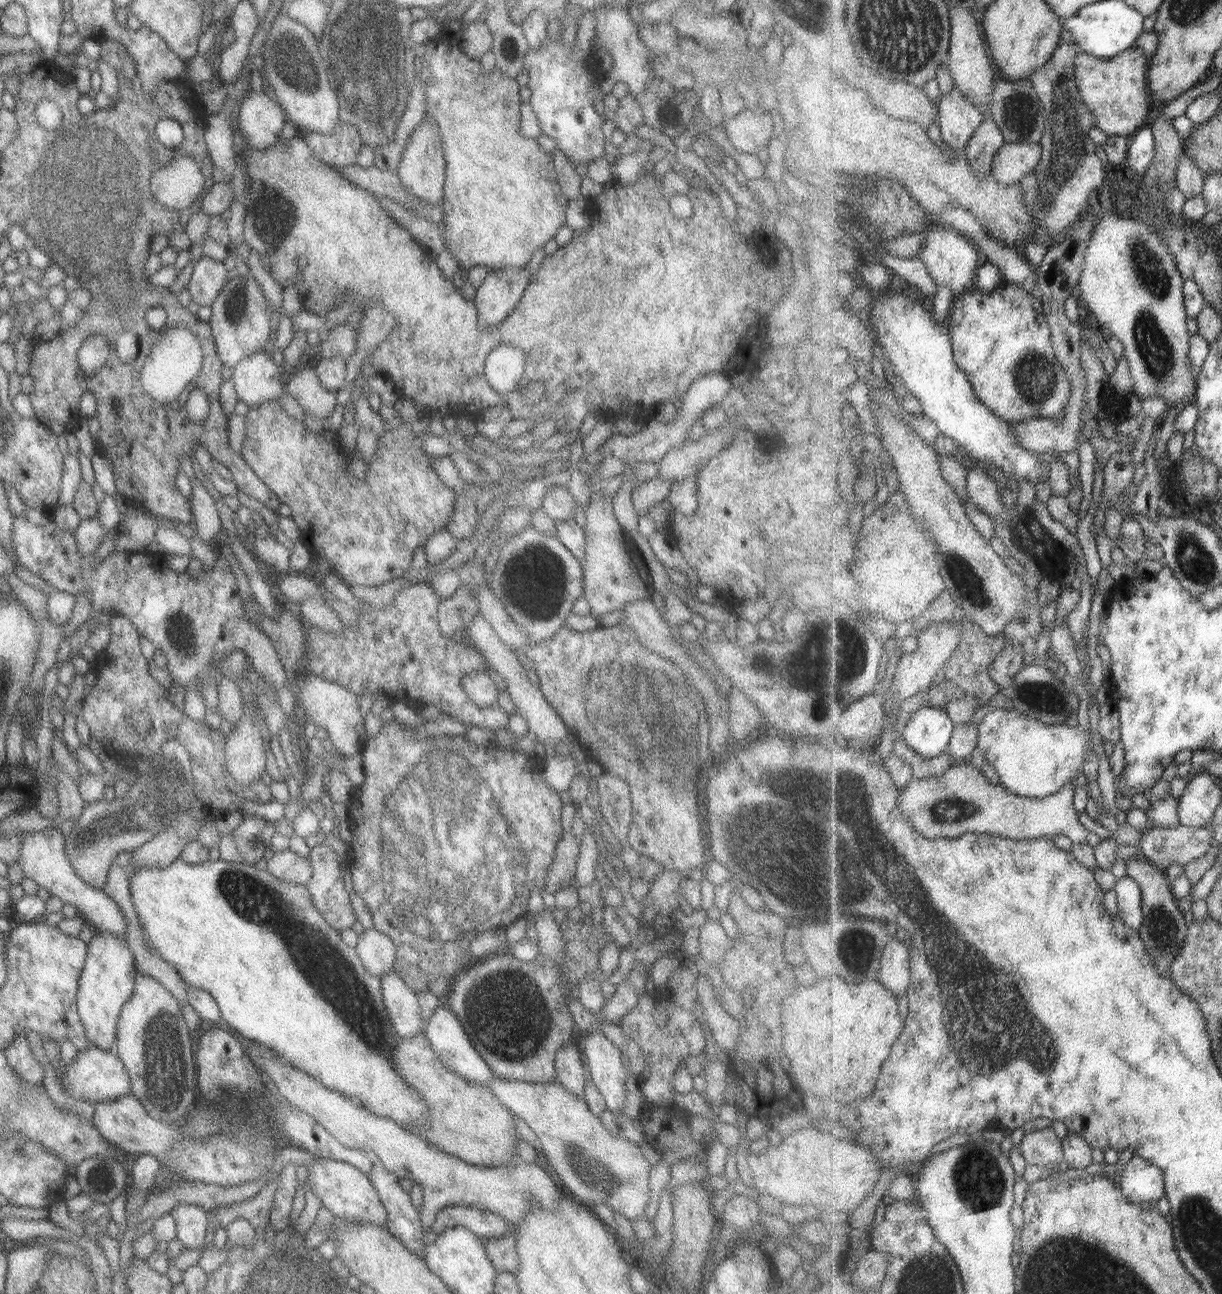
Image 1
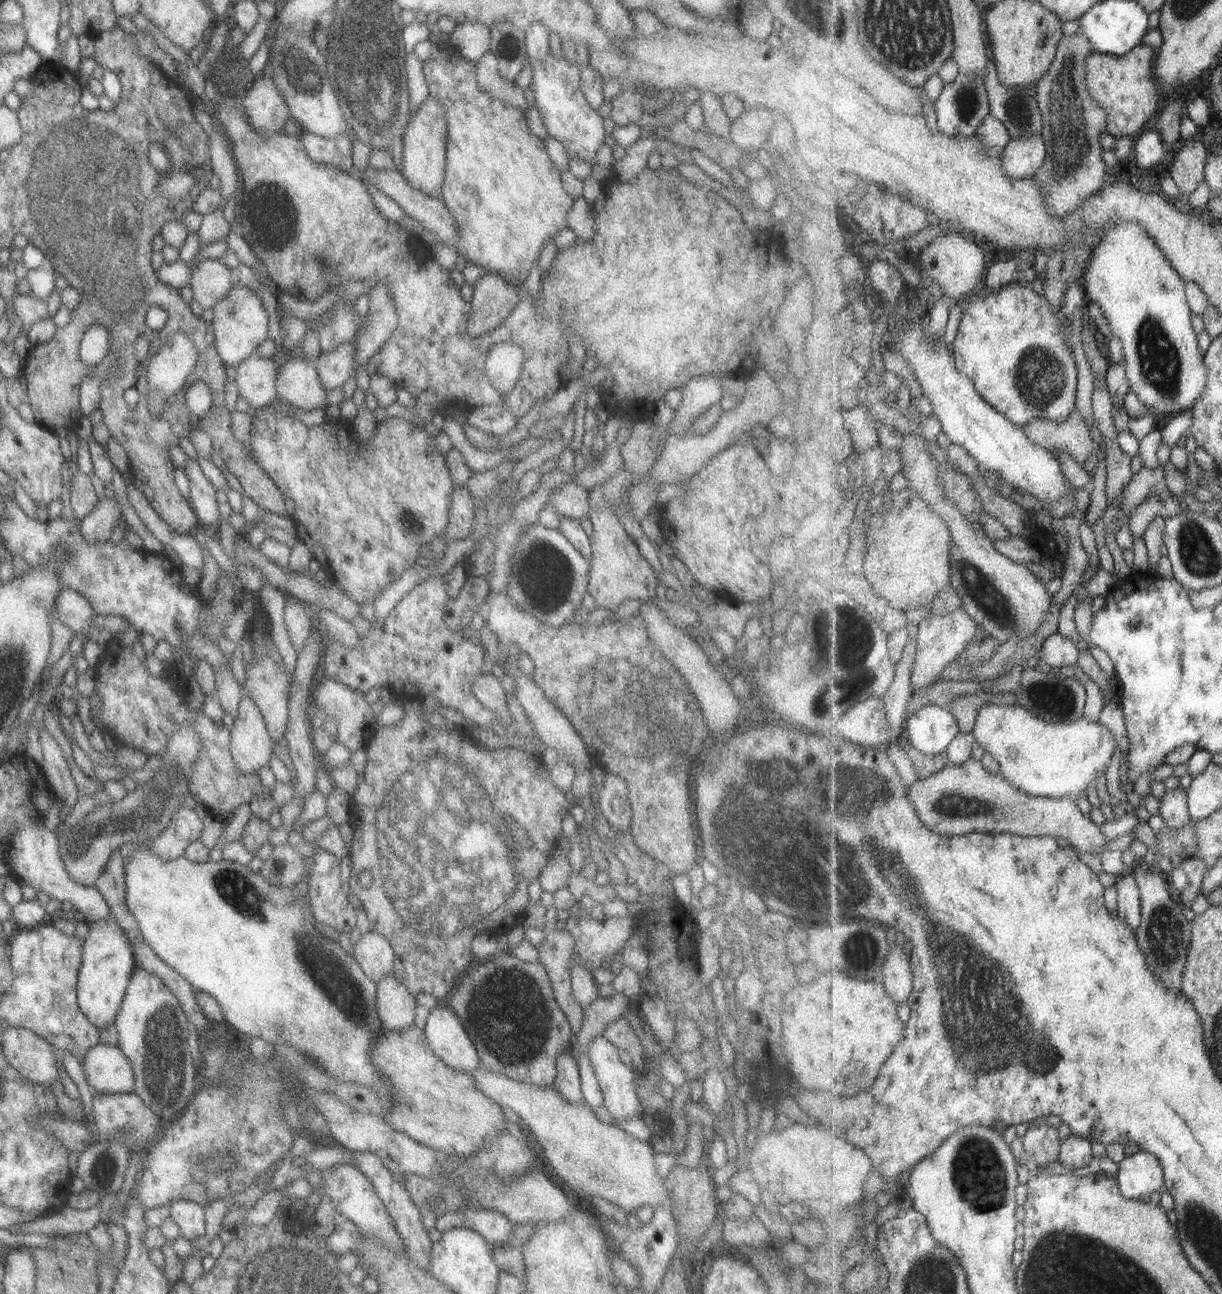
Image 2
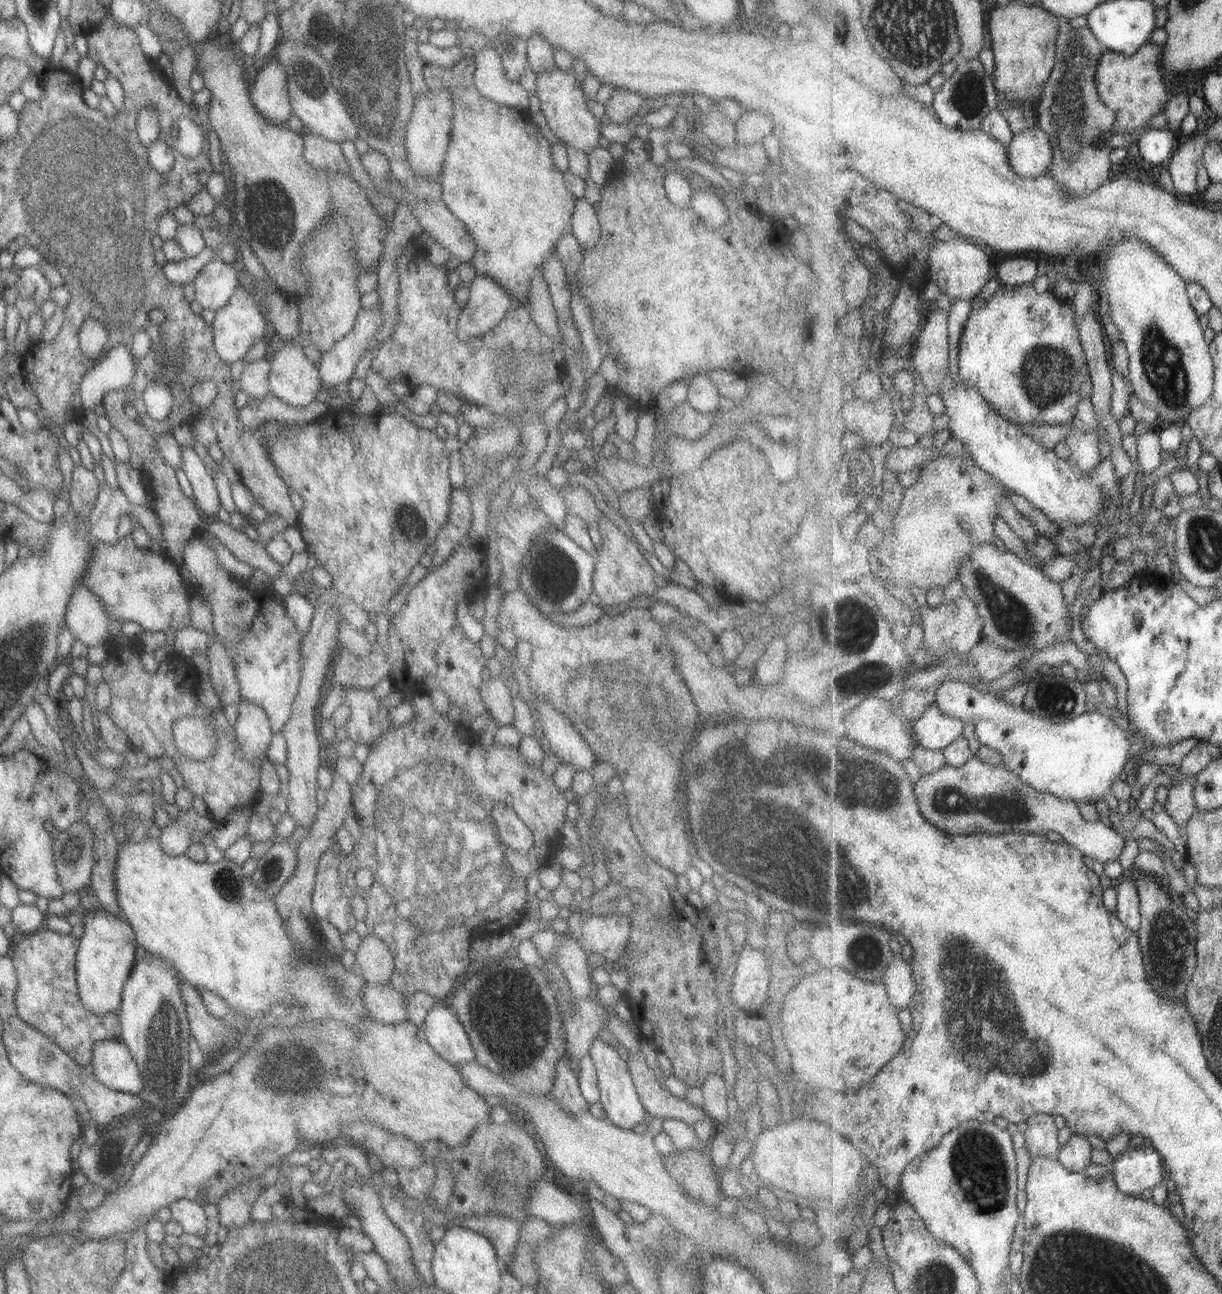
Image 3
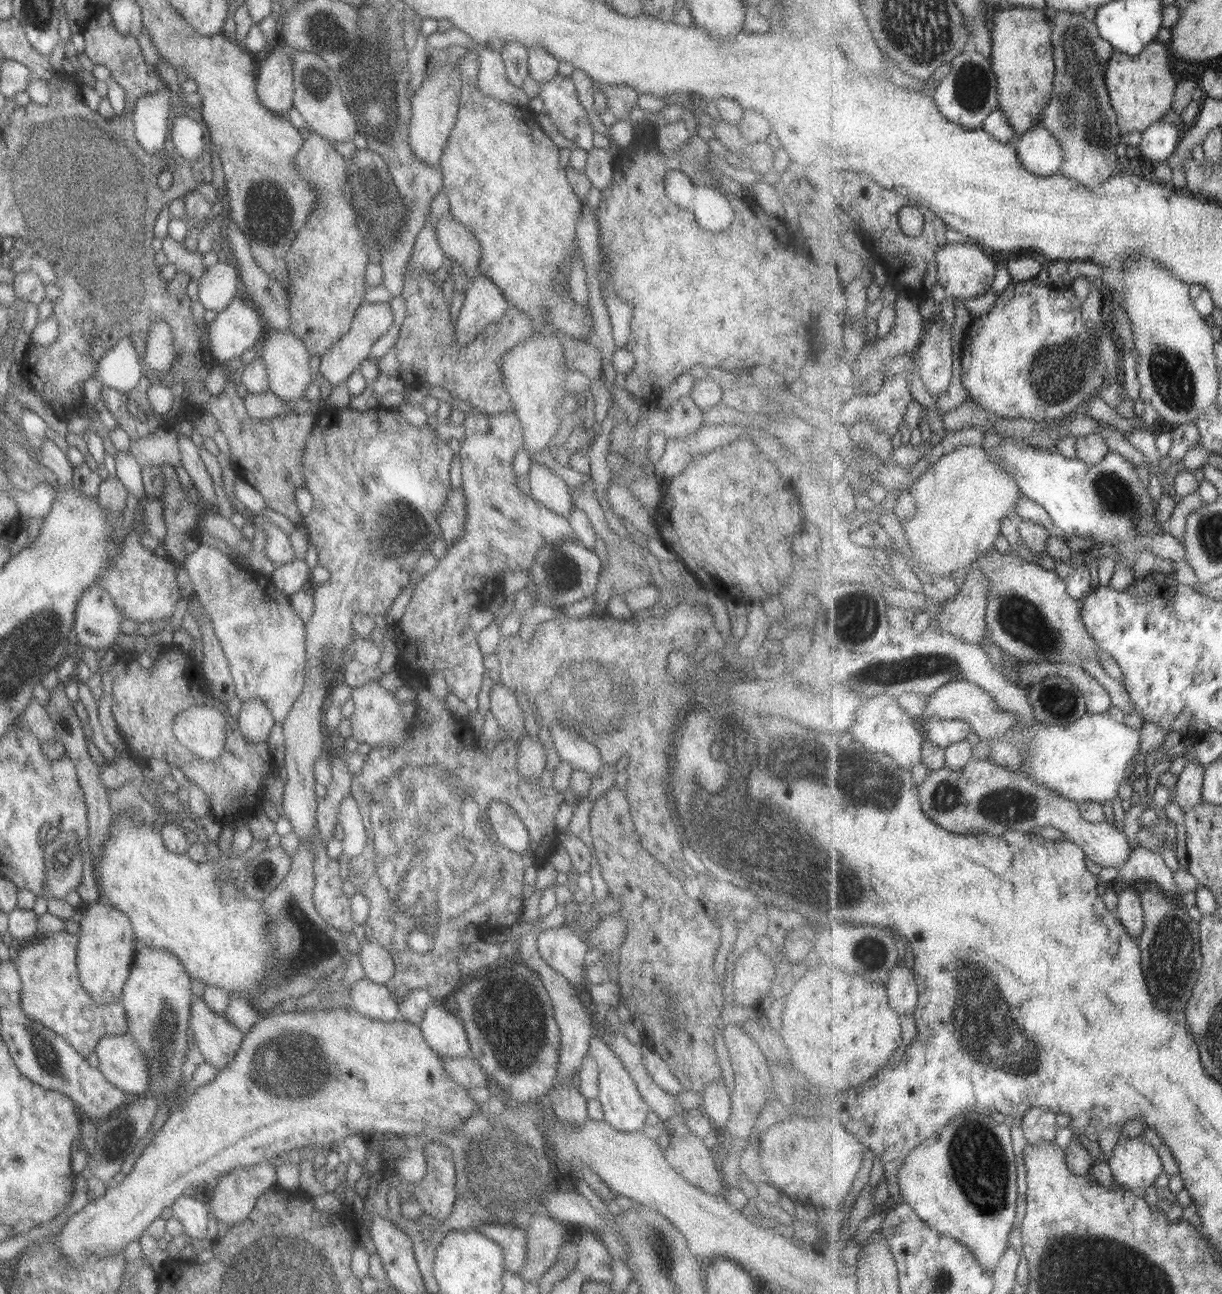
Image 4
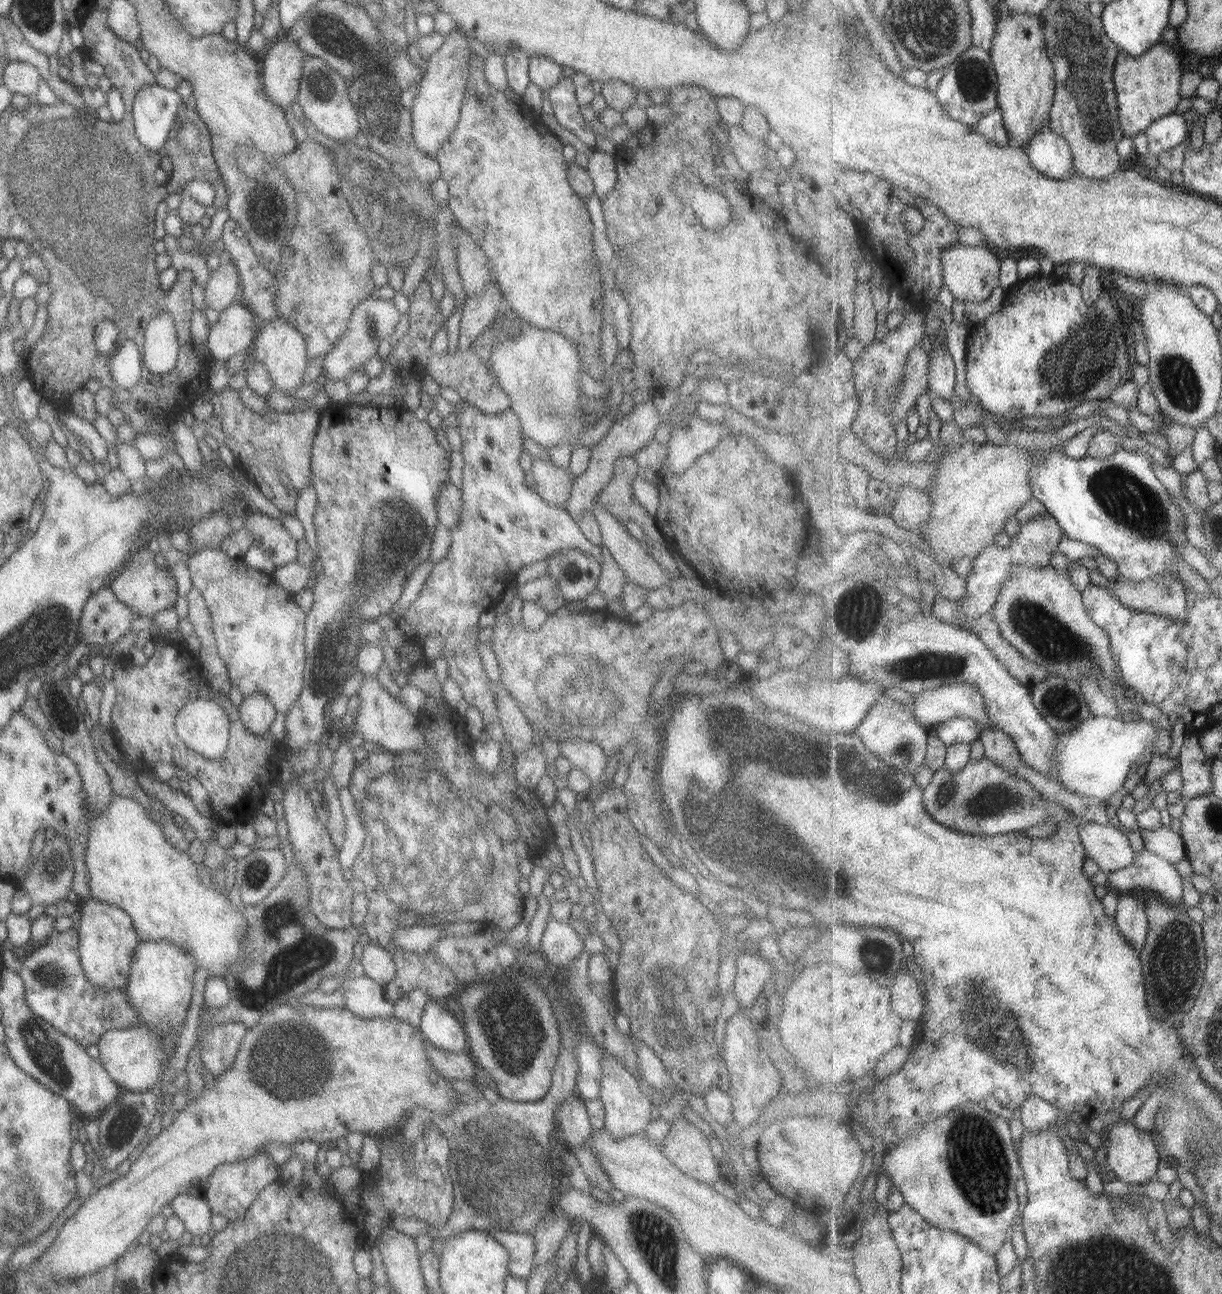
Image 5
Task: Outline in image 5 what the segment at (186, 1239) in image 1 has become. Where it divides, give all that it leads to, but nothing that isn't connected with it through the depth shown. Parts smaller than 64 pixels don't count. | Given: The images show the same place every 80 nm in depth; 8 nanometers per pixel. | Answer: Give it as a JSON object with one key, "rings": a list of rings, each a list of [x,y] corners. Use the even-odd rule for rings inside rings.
{"rings":[[[178,1194],[170,1202],[172,1216],[184,1226],[184,1231],[201,1237],[210,1228],[210,1208],[202,1197]]]}

